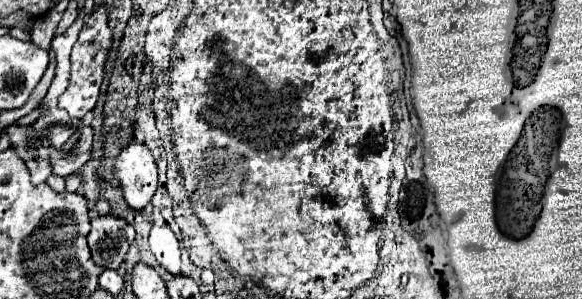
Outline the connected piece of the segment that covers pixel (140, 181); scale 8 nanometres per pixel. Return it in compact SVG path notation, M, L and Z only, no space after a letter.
M131 136L113 164L113 176L119 182L125 202L133 210L145 208L157 190L157 166L145 144Z

